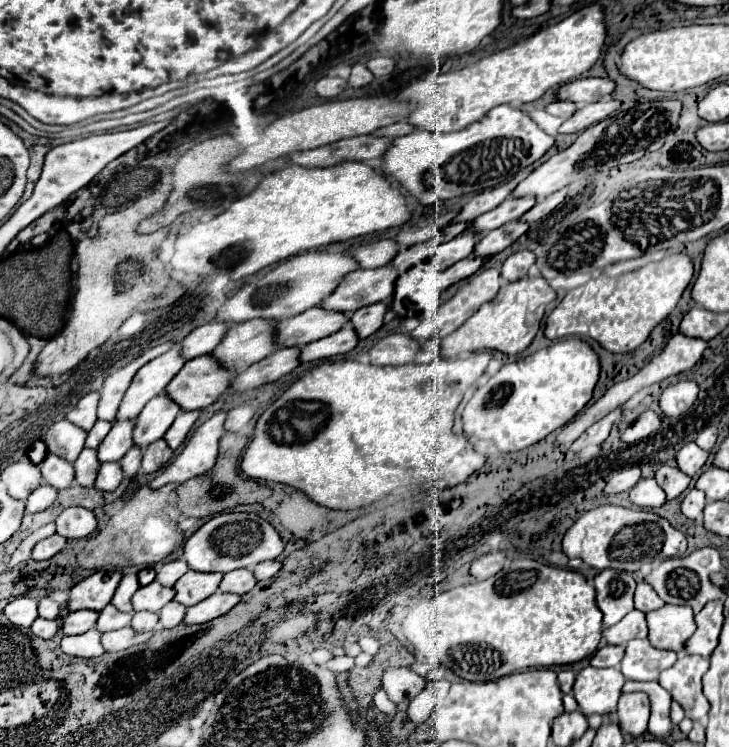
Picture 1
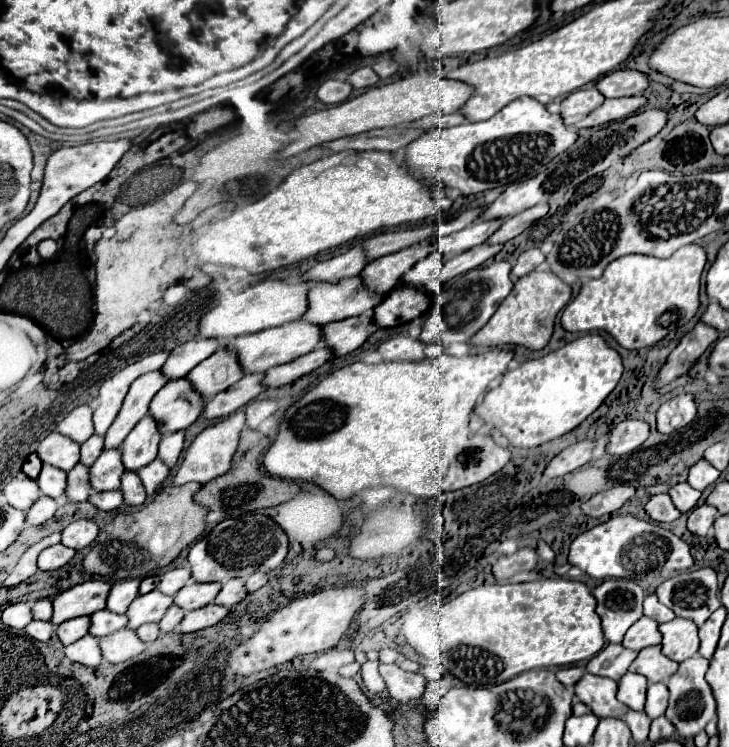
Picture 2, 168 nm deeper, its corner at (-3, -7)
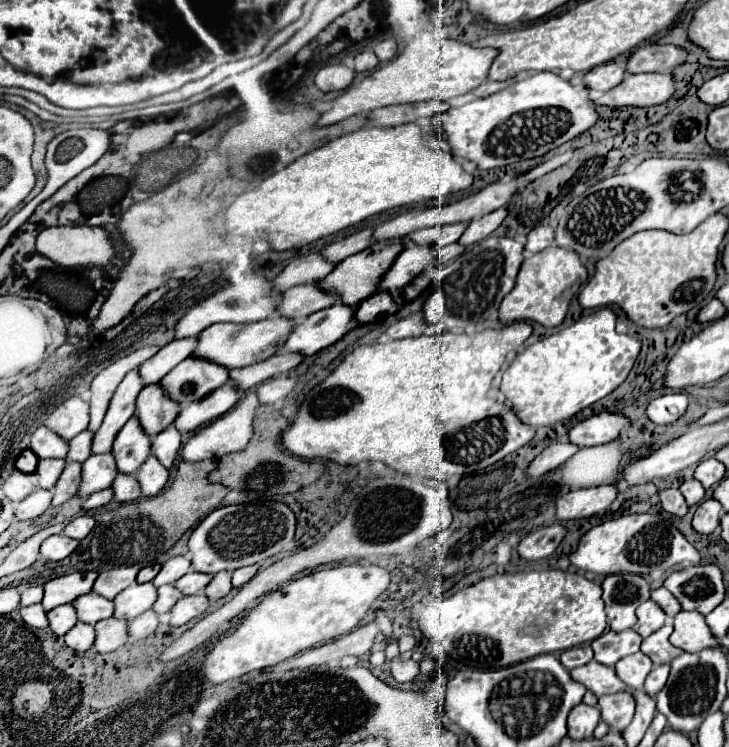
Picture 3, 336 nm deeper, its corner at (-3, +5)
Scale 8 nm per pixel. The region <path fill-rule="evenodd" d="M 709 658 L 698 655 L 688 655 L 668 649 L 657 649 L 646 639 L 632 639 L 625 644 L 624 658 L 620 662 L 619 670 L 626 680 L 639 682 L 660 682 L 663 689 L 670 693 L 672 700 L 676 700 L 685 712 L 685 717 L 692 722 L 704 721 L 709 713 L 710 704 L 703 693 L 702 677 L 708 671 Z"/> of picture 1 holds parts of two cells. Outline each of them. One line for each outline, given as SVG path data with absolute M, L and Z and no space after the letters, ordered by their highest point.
M632 639L625 644L624 658L619 670L626 680L659 682L665 669L674 666L679 654L668 649L657 649L646 639Z
M681 651L674 666L665 669L659 677L660 685L670 693L692 722L704 721L710 704L703 693L702 677L709 669L710 660Z

